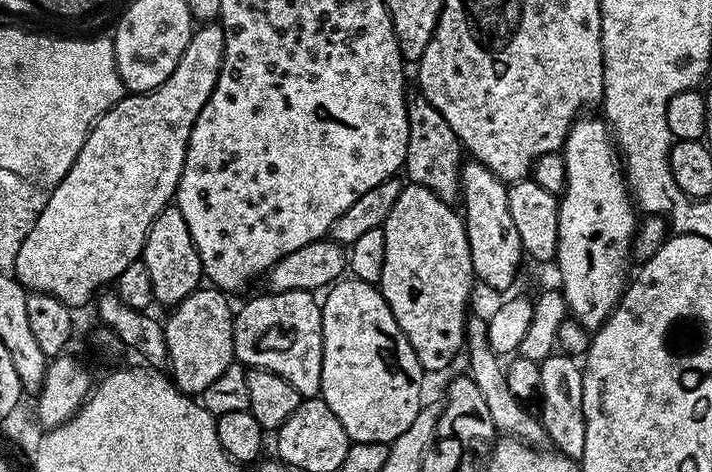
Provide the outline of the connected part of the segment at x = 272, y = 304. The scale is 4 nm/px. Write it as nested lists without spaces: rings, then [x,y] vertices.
[[[290,290],[289,292],[269,291],[268,296],[256,296],[253,300],[248,300],[244,305],[239,305],[238,311],[235,313],[232,325],[234,326],[234,350],[236,351],[235,359],[239,363],[248,368],[261,368],[262,370],[270,370],[274,374],[278,374],[282,378],[286,378],[286,382],[290,382],[290,386],[294,386],[294,390],[298,390],[301,397],[316,398],[320,396],[320,379],[322,378],[322,350],[324,349],[324,331],[322,330],[322,307],[321,301],[317,299],[311,292],[303,292],[302,290]]]

